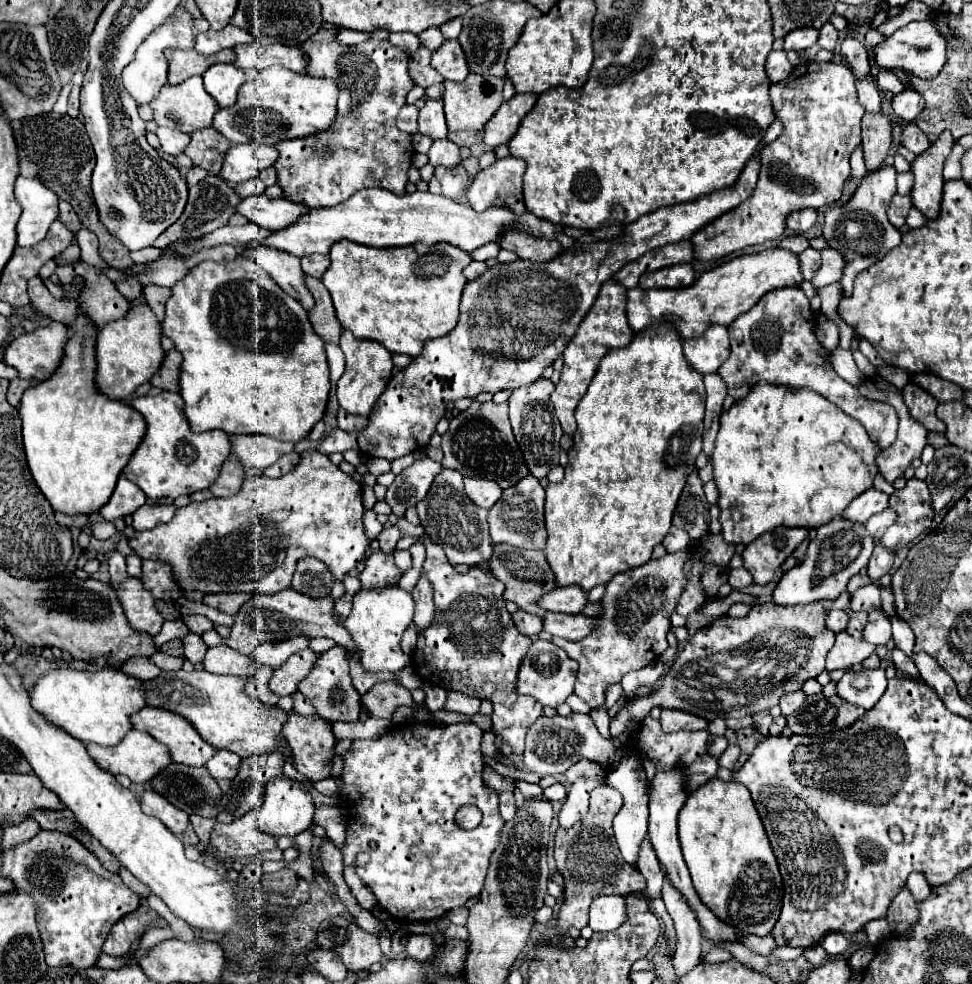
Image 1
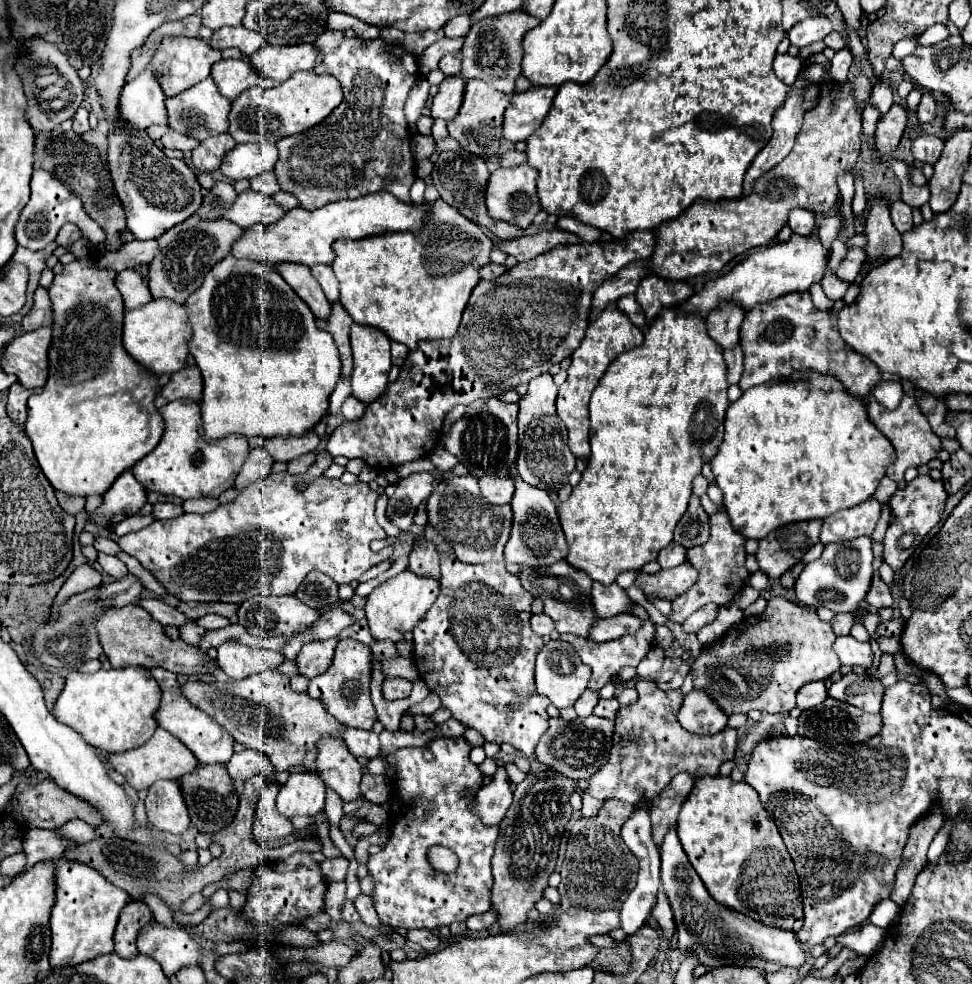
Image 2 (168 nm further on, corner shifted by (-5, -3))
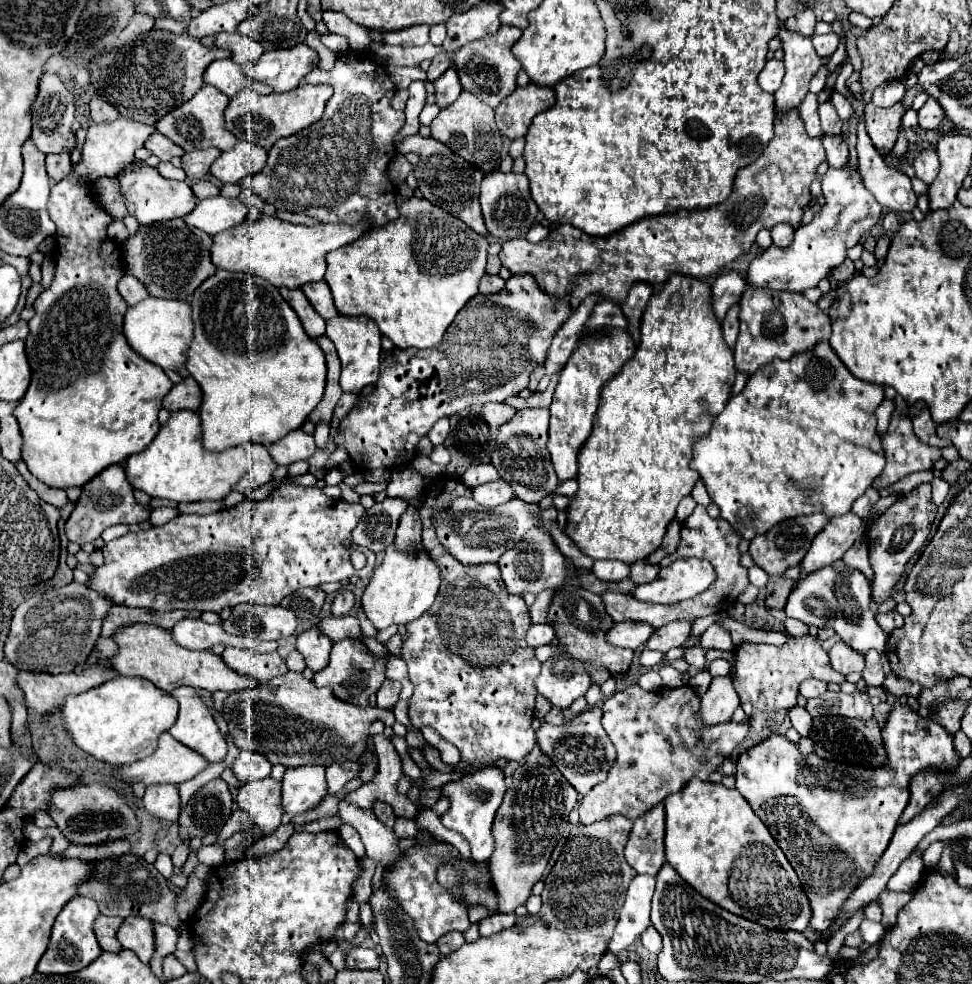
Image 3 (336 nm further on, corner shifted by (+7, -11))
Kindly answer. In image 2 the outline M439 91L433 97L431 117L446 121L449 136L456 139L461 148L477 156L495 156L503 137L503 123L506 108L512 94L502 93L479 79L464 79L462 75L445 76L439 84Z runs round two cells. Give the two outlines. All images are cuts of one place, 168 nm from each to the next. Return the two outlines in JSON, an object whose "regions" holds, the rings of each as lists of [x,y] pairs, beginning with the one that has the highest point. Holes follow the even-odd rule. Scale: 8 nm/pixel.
{"regions":[[[[462,75],[445,76],[444,81],[439,84],[439,91],[433,97],[431,105],[431,117],[449,121],[457,115],[463,103],[464,87],[466,79]]],[[[467,79],[464,87],[464,98],[461,108],[453,119],[446,122],[449,136],[456,139],[461,148],[477,156],[495,156],[503,137],[503,123],[506,108],[512,94],[502,93],[479,79]]]]}

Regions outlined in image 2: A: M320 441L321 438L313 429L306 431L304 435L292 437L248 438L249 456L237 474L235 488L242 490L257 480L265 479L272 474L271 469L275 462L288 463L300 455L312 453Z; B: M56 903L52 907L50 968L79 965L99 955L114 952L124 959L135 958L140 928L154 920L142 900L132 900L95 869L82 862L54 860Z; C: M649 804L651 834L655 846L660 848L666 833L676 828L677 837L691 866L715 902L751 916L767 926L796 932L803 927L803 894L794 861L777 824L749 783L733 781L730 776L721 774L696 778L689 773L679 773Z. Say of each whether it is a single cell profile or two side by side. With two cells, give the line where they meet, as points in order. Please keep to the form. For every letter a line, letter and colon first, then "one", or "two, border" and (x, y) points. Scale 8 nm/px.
A: two, border (250, 448), (263, 447), (275, 461)
B: two, border (132, 900), (120, 911), (117, 917), (113, 931), (114, 951)
C: two, border (696, 778), (687, 794), (687, 798), (680, 806), (675, 823), (676, 827)

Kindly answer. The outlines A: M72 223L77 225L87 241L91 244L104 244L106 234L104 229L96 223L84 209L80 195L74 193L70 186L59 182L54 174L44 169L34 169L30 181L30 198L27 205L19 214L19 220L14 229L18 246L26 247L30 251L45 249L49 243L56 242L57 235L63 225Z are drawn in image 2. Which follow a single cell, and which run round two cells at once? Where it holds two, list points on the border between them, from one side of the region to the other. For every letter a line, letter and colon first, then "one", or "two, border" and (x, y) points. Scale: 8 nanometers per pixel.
A: one

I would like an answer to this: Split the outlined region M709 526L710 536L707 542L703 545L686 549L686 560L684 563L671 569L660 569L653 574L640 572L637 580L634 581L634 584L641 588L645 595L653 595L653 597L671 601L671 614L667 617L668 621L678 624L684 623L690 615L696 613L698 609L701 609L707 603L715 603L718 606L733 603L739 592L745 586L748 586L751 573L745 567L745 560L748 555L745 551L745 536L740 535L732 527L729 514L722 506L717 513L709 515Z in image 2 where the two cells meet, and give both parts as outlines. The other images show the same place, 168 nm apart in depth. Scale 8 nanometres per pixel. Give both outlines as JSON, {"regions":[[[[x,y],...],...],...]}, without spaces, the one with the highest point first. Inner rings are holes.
{"regions":[[[[722,506],[717,511],[709,515],[710,536],[703,545],[686,549],[686,560],[695,566],[699,571],[698,580],[695,586],[688,589],[683,595],[671,601],[671,614],[667,617],[668,621],[674,623],[684,623],[690,615],[696,613],[707,603],[715,603],[718,606],[733,603],[739,592],[748,586],[751,573],[745,567],[746,556],[745,536],[732,527],[732,523],[726,509]]],[[[687,560],[678,567],[660,569],[653,574],[645,572],[638,574],[634,584],[641,588],[645,595],[653,595],[668,601],[677,599],[679,595],[695,586],[699,577],[699,571],[696,571],[695,566]]]]}

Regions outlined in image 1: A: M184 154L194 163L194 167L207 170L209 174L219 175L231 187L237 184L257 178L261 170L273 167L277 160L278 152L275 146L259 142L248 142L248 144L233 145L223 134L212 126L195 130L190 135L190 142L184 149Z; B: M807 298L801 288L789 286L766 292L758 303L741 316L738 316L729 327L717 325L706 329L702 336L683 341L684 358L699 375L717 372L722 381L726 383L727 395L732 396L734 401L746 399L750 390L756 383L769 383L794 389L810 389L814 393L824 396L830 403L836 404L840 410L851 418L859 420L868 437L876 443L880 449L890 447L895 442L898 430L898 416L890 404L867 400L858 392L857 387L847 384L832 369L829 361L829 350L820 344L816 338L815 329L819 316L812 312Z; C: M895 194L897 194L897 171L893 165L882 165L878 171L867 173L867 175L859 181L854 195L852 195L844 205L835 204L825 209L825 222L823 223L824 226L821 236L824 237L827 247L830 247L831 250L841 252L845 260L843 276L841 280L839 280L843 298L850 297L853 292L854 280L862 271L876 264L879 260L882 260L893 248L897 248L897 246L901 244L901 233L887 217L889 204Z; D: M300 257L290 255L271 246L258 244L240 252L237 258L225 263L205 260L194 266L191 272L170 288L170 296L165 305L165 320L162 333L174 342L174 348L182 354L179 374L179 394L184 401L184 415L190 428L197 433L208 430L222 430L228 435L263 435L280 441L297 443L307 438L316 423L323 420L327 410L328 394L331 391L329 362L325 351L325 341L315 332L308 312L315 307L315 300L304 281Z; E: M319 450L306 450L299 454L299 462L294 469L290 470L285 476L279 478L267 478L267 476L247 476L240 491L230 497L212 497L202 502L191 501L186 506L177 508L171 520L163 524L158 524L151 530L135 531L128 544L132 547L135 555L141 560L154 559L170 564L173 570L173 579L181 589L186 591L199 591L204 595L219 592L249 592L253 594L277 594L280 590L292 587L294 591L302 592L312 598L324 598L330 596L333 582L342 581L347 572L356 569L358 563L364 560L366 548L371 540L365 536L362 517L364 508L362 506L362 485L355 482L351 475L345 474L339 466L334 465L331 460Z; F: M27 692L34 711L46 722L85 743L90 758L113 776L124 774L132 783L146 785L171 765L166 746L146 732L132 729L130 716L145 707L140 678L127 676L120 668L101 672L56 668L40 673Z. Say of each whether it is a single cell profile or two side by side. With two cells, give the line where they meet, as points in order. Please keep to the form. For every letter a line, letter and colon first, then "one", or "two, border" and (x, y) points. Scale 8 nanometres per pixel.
A: two, border (232, 144), (223, 156), (219, 174)
B: two, border (727, 327), (729, 353), (717, 368), (717, 371)
C: one
D: two, border (244, 252), (247, 257), (257, 263), (284, 291), (292, 295), (308, 311)
E: two, border (334, 581), (327, 567), (319, 559), (304, 556), (296, 563), (290, 582), (291, 586)
F: two, border (132, 729), (113, 745), (104, 746), (92, 741), (85, 743)

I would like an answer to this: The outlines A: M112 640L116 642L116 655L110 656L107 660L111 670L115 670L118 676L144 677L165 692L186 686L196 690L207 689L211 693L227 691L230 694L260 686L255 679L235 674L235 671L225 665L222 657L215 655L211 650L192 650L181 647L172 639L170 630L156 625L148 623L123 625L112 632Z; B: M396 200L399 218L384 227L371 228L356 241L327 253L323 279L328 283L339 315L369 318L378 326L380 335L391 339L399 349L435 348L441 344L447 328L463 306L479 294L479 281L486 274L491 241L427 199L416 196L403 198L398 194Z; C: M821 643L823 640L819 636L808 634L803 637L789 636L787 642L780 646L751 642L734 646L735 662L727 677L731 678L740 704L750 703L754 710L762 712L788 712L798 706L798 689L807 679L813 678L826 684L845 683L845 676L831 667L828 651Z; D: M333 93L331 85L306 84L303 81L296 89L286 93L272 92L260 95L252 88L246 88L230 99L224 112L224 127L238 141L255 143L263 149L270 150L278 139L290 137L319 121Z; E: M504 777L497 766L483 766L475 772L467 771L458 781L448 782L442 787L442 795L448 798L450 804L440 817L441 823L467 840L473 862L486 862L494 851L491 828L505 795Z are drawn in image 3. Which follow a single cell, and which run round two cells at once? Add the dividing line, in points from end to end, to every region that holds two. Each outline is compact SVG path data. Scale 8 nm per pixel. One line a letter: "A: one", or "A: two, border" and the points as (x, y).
A: one
B: one
C: one
D: one
E: one

